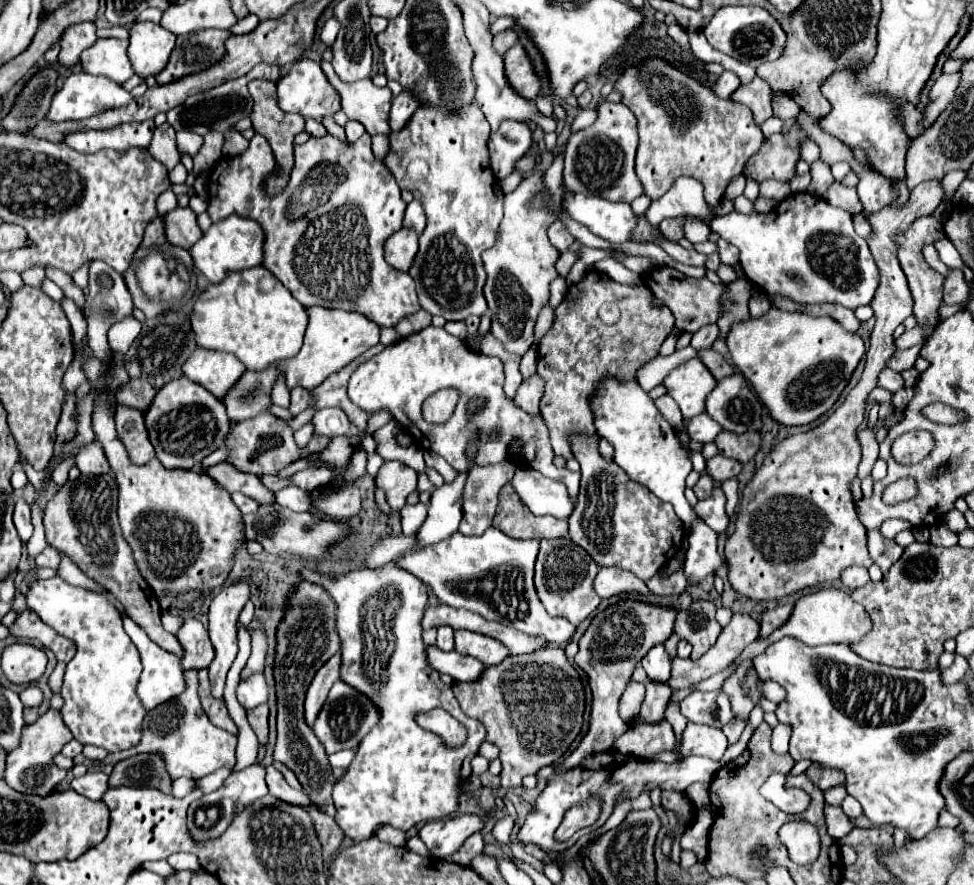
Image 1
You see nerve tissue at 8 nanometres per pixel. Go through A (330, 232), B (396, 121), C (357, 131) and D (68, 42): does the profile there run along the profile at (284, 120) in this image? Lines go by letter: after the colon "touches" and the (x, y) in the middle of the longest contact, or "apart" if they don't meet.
A: touches (273, 154)
B: apart
C: apart
D: apart

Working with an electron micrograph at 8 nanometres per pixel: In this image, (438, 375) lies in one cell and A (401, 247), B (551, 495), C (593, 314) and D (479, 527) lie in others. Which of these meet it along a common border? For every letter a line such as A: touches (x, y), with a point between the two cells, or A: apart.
A: apart
B: touches (549, 477)
C: touches (548, 434)
D: touches (496, 462)

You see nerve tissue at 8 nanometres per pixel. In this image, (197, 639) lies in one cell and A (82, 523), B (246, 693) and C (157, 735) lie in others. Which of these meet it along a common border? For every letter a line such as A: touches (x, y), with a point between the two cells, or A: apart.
A: touches (180, 645)
B: apart
C: touches (191, 668)

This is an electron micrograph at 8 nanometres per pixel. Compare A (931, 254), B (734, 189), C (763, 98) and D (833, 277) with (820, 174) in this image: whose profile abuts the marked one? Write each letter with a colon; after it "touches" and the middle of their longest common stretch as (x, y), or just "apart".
A: apart
B: apart
C: apart
D: touches (813, 195)

